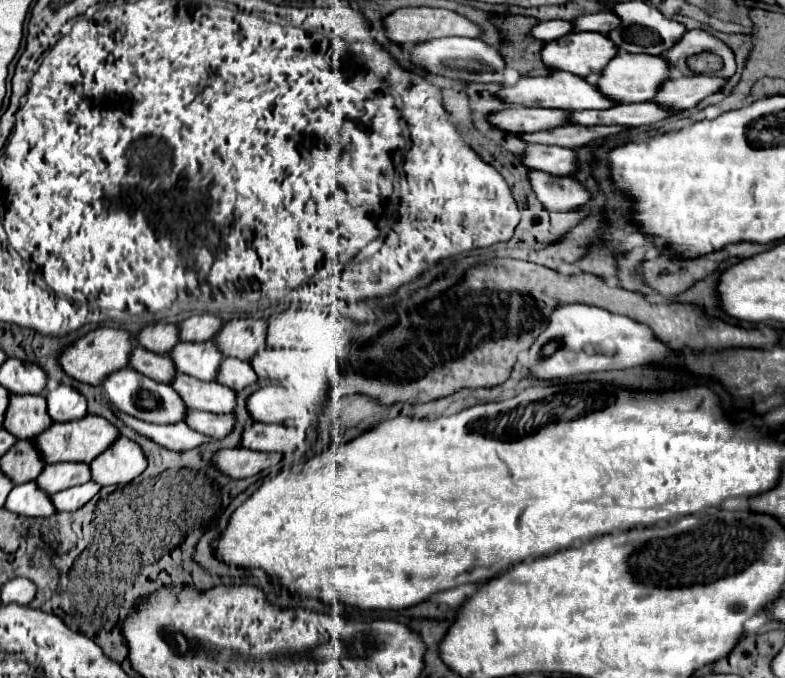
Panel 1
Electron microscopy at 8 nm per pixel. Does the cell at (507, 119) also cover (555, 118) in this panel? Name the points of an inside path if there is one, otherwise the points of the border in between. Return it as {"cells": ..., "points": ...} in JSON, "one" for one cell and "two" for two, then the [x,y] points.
{"cells":"one","points":[[525,113]]}

